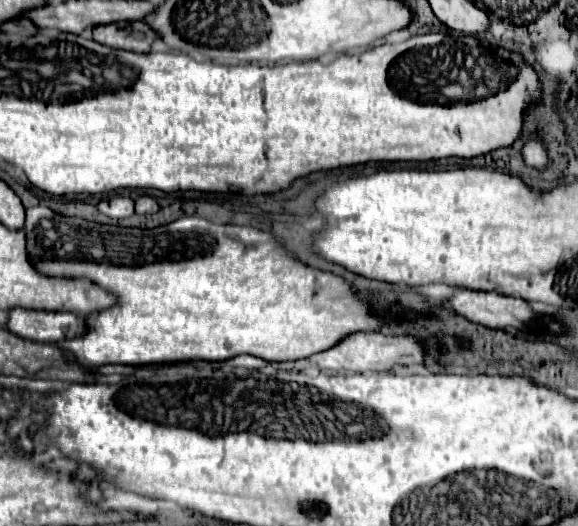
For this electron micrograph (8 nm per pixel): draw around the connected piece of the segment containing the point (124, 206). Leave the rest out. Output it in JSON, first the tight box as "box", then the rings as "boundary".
{"box":[98,196,134,218],"boundary":[[[112,196],[104,198],[98,204],[98,210],[110,218],[130,218],[134,214],[134,202],[124,196]]]}

